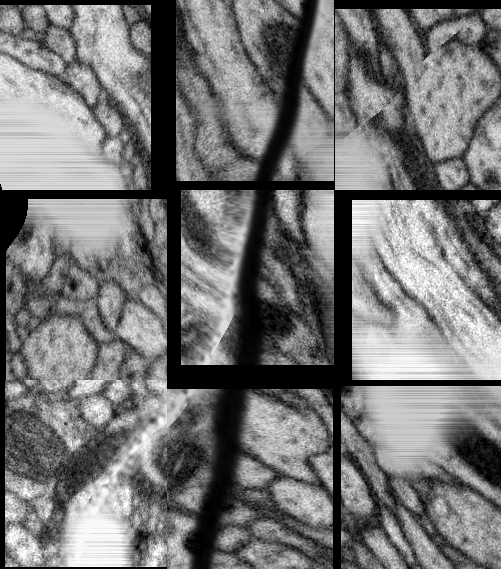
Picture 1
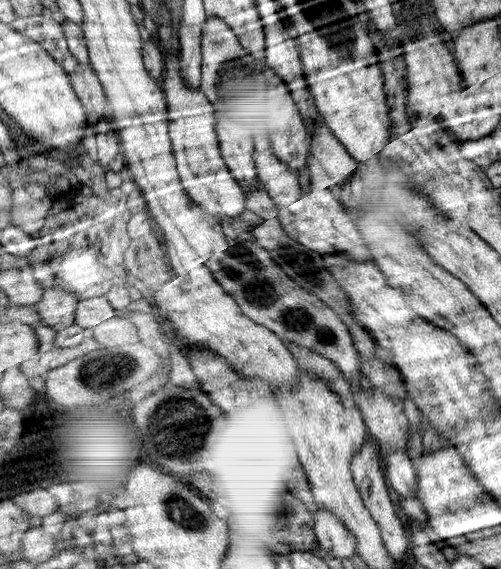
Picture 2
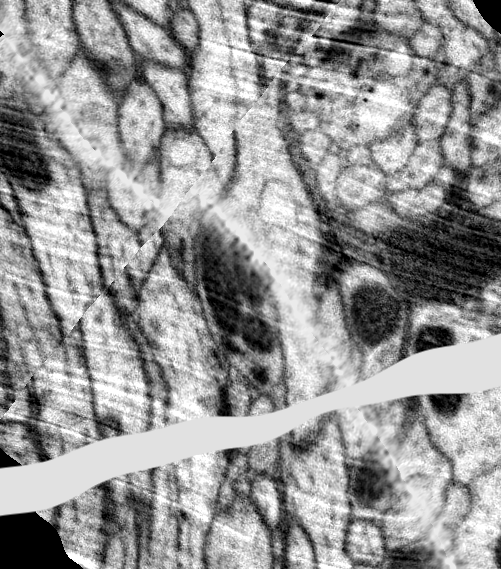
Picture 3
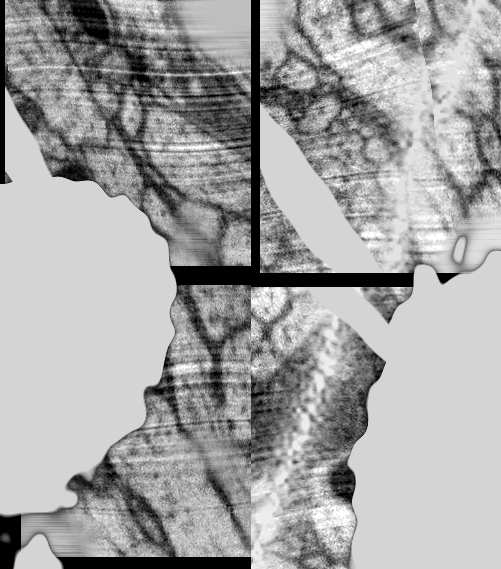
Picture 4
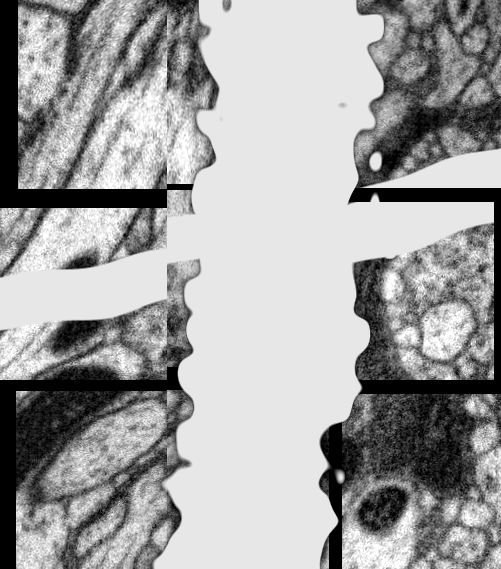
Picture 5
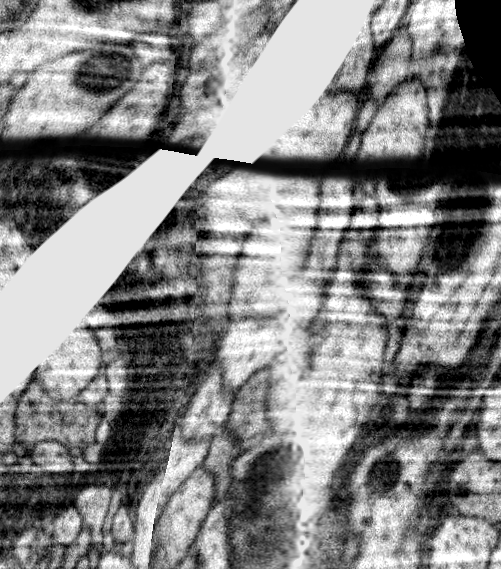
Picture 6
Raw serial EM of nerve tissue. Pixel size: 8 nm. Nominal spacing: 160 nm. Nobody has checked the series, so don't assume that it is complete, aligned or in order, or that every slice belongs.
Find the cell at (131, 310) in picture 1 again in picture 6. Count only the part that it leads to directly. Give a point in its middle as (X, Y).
(66, 360)

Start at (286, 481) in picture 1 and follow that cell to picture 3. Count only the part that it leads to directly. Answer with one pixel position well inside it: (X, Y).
(365, 543)

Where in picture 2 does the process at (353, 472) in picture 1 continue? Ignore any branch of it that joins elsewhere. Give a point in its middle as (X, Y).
(368, 482)

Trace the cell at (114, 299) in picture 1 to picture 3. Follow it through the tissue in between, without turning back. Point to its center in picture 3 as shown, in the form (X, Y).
(433, 113)

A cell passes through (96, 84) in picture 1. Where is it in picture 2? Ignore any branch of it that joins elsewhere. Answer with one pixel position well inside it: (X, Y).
(88, 90)

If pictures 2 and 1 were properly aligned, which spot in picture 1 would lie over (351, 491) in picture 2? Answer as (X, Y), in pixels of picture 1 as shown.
(317, 483)

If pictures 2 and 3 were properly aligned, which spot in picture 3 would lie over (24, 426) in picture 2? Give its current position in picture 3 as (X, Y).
(473, 219)

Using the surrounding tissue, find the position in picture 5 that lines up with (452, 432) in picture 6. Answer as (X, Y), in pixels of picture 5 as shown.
(110, 34)

